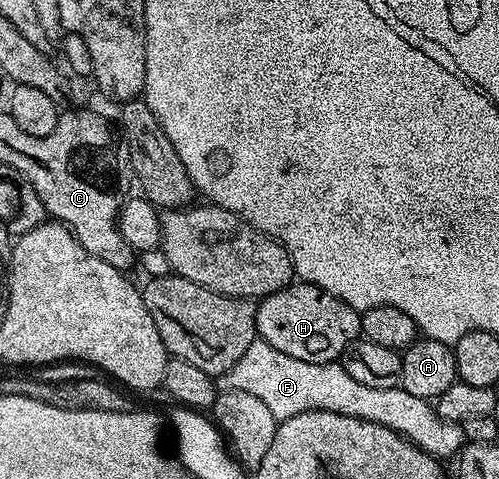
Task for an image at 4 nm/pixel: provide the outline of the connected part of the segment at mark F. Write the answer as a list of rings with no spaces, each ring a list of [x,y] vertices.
[[[255,338],[225,372],[224,381],[227,389],[244,391],[260,398],[278,422],[305,412],[335,412],[361,420],[375,420],[377,424],[399,432],[428,455],[439,458],[457,457],[467,443],[461,423],[446,420],[431,401],[416,398],[416,394],[408,394],[408,390],[401,386],[364,386],[338,362],[313,364],[300,362],[300,358],[288,358],[288,354],[280,354],[276,346],[268,346],[268,342],[260,338]]]

